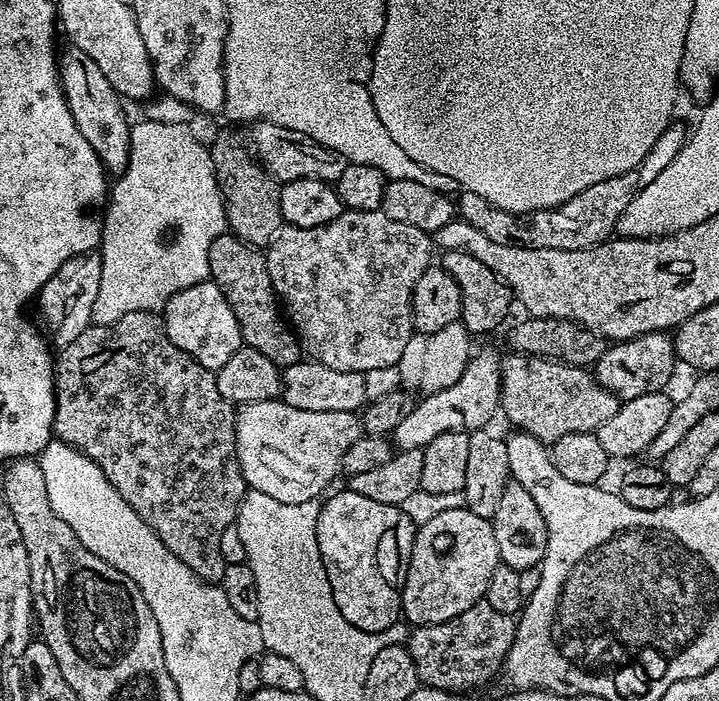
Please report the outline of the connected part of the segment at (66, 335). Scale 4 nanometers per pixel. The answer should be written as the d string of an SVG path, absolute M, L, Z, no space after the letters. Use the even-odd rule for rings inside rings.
M99 251L83 256L71 256L42 286L38 297L43 327L57 349L62 349L93 323L94 301L98 299L98 282L102 282L102 262Z

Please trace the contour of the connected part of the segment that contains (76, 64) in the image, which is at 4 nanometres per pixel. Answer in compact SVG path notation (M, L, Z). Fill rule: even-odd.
M75 46L61 51L58 56L60 65L60 88L64 91L66 106L70 106L70 114L74 114L74 126L82 130L82 138L94 146L94 154L98 154L101 164L109 173L119 174L128 164L128 151L132 124L124 113L125 101L110 86L106 74L98 70L97 64L90 59L90 54L82 54Z

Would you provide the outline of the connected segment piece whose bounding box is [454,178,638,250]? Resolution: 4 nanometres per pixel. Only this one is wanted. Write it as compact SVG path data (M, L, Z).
M606 178L606 182L594 182L594 186L586 186L582 194L574 194L574 198L558 206L543 208L537 212L507 212L490 206L486 198L478 198L478 194L466 191L461 191L460 197L455 197L454 203L459 219L470 222L474 230L488 235L494 242L521 244L524 248L582 250L604 243L616 232L616 223L622 210L630 206L637 191L635 179Z

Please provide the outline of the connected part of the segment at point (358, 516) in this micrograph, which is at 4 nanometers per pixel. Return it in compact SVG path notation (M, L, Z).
M351 490L336 492L320 505L318 550L342 618L358 630L385 632L401 619L401 592L411 558L414 526L403 507L373 502Z

